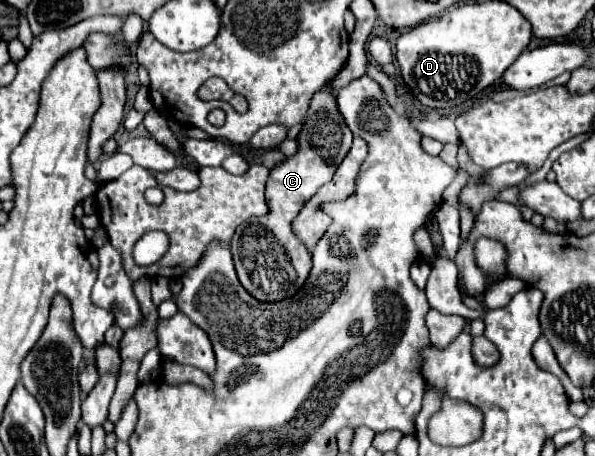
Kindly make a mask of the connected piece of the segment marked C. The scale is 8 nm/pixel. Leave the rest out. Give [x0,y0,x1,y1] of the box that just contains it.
[230,79,354,303]

